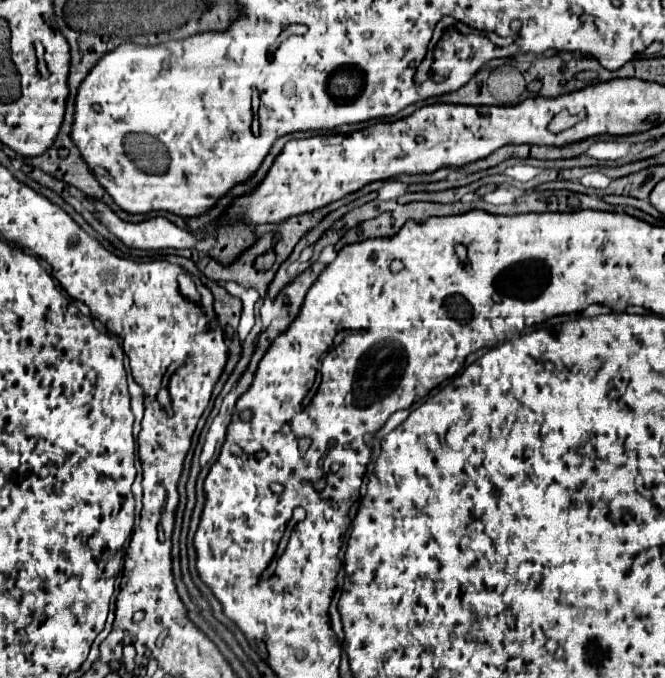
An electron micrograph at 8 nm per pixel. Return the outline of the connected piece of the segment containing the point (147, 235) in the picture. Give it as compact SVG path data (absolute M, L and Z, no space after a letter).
M93 202L99 220L129 248L139 250L159 250L159 248L193 248L197 244L197 236L177 228L167 218L151 218L141 224L129 224L117 218L103 202Z

